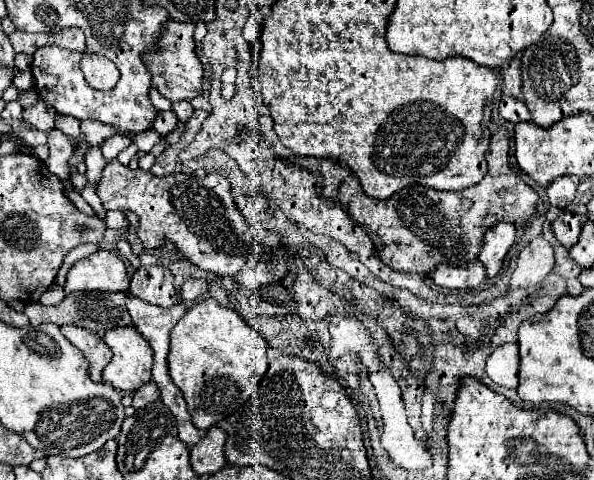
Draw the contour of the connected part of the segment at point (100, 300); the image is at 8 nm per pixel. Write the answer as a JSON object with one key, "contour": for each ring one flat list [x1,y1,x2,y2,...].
{"contour":[[77,291,65,297,59,305,55,307,45,307,41,303,29,303,25,305,25,315,29,317,31,325,41,325,41,323,55,323,55,325,81,325,85,329,91,329,99,337,103,337,107,331,115,327,127,327,133,325,131,317,127,315,129,311,125,309,125,299,129,293,101,293,101,291]]}

